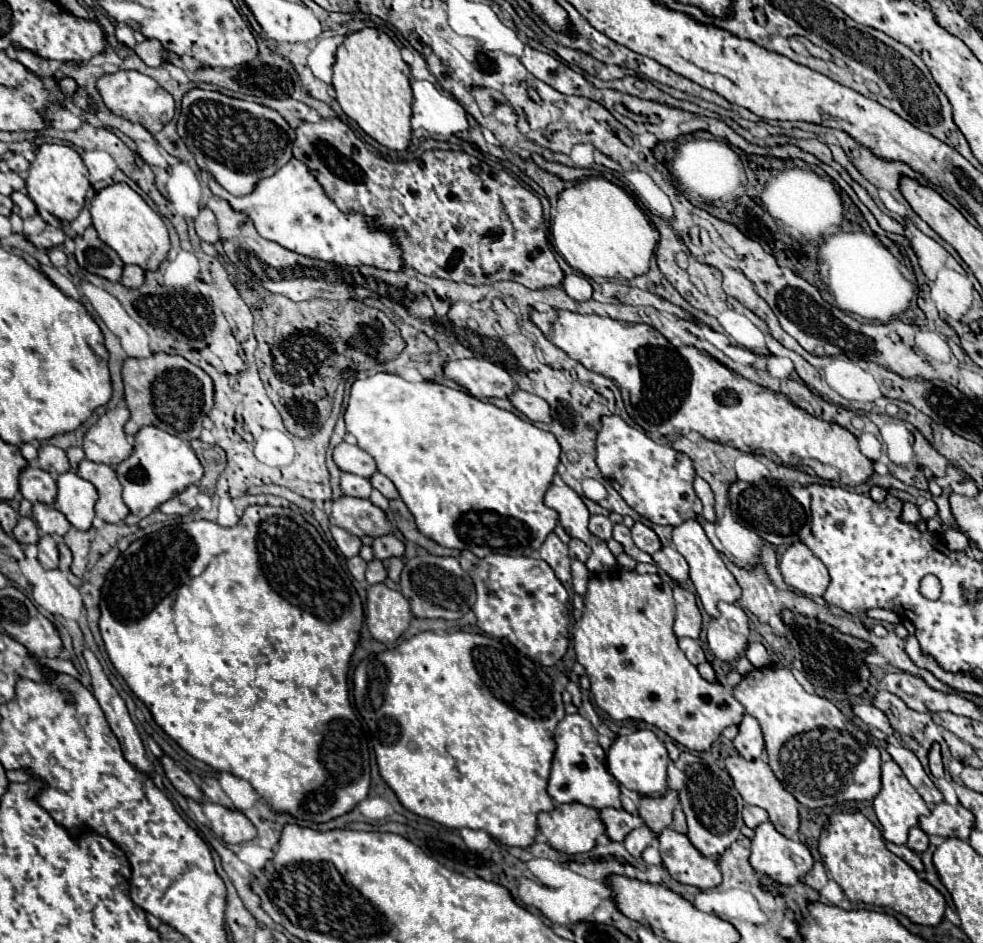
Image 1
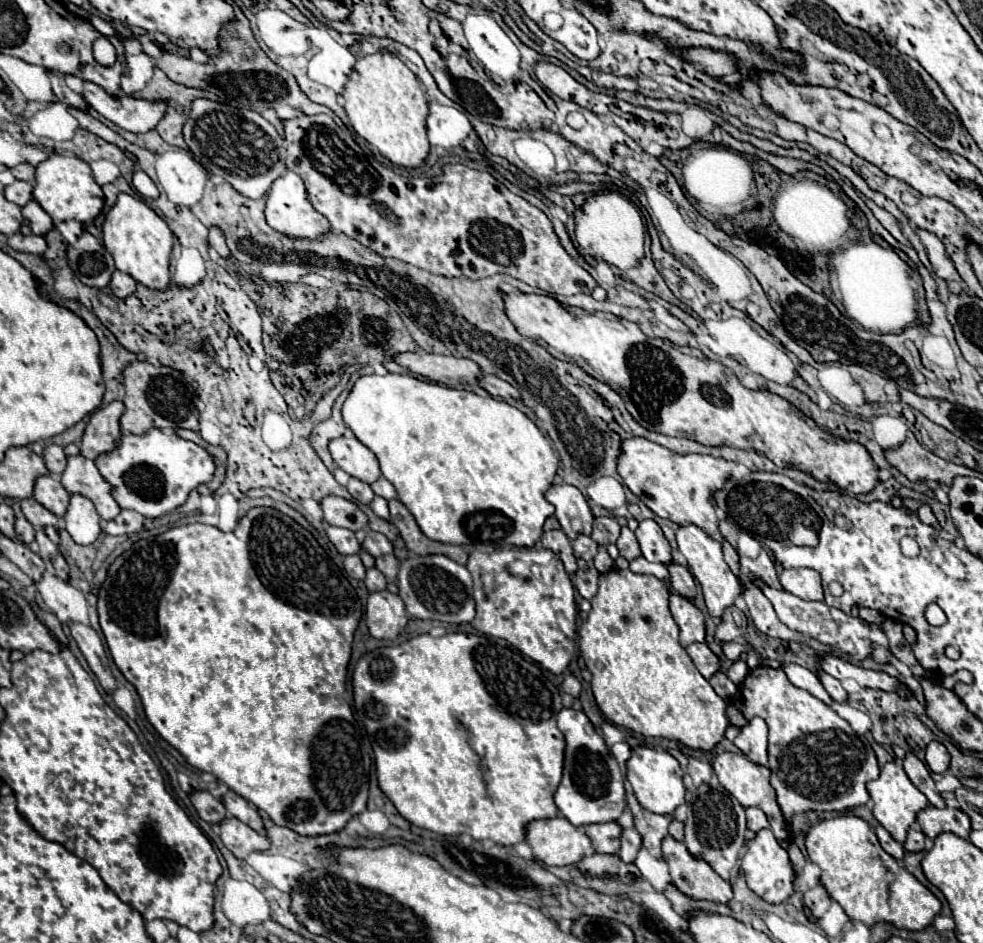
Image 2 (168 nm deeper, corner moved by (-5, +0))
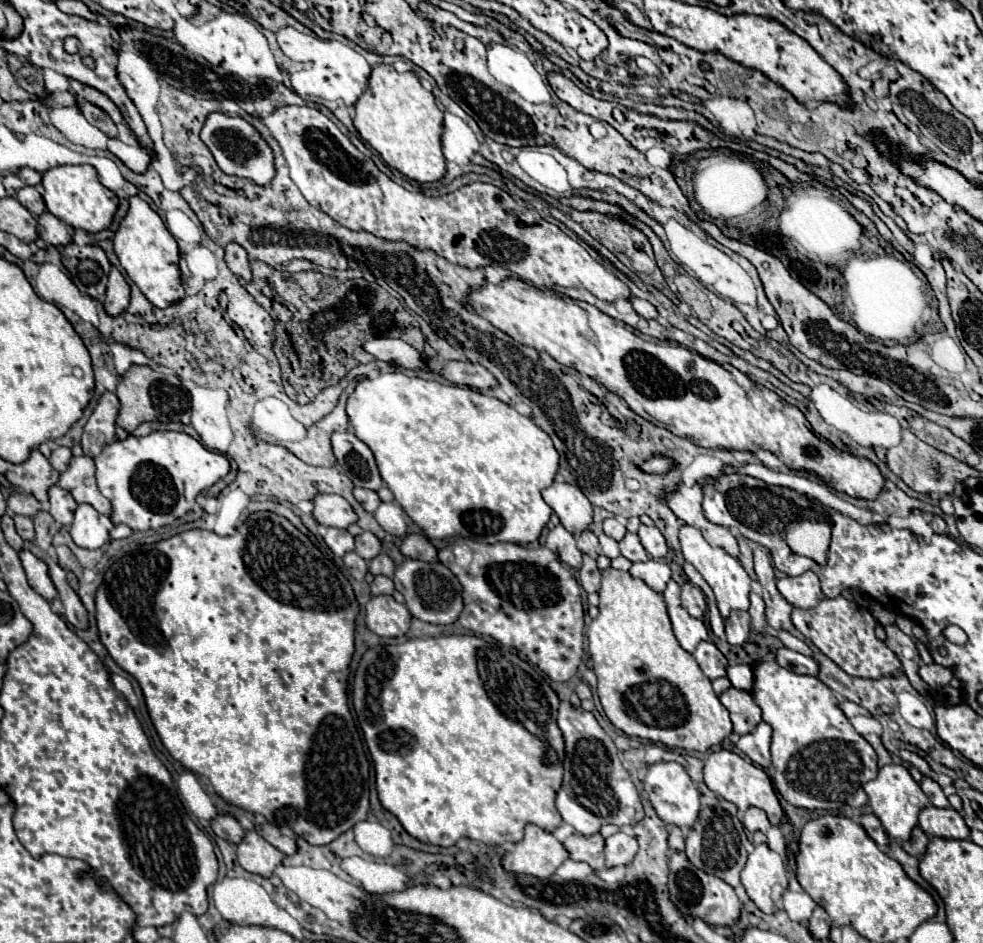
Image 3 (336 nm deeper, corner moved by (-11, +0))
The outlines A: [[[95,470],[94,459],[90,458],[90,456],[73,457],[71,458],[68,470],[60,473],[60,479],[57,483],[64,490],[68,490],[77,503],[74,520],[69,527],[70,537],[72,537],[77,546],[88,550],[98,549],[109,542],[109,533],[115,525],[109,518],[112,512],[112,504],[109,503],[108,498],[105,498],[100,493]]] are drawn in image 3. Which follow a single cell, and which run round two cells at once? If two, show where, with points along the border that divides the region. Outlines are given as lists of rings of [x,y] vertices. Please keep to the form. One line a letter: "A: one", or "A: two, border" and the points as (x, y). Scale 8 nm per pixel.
A: two, border (77, 505), (80, 502), (90, 503), (101, 514), (108, 517)

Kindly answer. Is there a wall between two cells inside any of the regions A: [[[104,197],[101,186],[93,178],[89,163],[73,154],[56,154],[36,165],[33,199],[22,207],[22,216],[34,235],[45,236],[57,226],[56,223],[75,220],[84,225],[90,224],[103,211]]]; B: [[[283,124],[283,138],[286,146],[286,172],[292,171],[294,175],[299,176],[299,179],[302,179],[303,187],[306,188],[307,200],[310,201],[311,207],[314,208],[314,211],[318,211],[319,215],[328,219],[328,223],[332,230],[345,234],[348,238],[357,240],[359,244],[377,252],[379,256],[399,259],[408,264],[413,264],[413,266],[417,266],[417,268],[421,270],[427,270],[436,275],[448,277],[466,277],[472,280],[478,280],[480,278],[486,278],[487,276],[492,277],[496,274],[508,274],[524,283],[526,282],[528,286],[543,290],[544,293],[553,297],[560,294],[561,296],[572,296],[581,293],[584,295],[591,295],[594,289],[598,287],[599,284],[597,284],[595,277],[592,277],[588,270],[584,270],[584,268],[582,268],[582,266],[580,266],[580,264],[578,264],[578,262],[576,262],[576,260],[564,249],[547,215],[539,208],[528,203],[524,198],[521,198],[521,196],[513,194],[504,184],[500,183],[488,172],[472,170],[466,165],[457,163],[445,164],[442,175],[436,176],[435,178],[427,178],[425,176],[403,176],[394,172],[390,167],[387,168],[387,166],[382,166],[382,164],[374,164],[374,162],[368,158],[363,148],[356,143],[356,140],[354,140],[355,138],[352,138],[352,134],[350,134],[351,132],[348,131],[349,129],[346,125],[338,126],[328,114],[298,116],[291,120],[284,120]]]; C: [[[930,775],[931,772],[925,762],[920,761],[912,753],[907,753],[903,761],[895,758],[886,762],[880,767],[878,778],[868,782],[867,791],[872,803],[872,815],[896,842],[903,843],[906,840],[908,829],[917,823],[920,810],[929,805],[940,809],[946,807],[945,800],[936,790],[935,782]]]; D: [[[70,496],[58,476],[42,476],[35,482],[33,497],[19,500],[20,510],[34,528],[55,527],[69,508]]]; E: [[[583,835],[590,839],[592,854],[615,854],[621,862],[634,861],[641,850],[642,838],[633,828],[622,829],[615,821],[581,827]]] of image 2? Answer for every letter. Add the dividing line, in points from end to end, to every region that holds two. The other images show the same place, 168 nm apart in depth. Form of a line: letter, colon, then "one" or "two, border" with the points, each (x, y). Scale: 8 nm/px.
A: two, border (32, 199), (45, 211), (56, 222)
B: one
C: two, border (903, 761), (903, 770), (909, 781), (927, 799), (929, 804)
D: two, border (32, 497), (45, 507), (58, 517)
E: two, border (623, 829), (618, 834), (618, 848), (615, 853)

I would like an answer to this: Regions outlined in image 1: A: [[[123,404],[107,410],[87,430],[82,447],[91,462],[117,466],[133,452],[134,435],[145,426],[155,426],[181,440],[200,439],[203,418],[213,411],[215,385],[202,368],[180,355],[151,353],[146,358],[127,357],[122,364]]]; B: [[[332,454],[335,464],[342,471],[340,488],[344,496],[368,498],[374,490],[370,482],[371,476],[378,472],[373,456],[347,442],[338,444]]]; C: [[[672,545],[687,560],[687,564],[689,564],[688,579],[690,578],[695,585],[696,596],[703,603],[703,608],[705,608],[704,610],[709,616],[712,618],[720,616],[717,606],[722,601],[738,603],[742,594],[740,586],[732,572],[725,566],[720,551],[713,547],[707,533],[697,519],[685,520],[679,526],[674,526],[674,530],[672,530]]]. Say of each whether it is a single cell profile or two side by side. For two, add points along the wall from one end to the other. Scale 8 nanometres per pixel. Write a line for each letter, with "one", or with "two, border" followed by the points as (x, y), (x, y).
A: two, border (124, 403), (129, 411), (129, 416), (124, 423), (123, 430), (131, 438)
B: two, border (342, 473), (349, 471), (369, 479)
C: one

